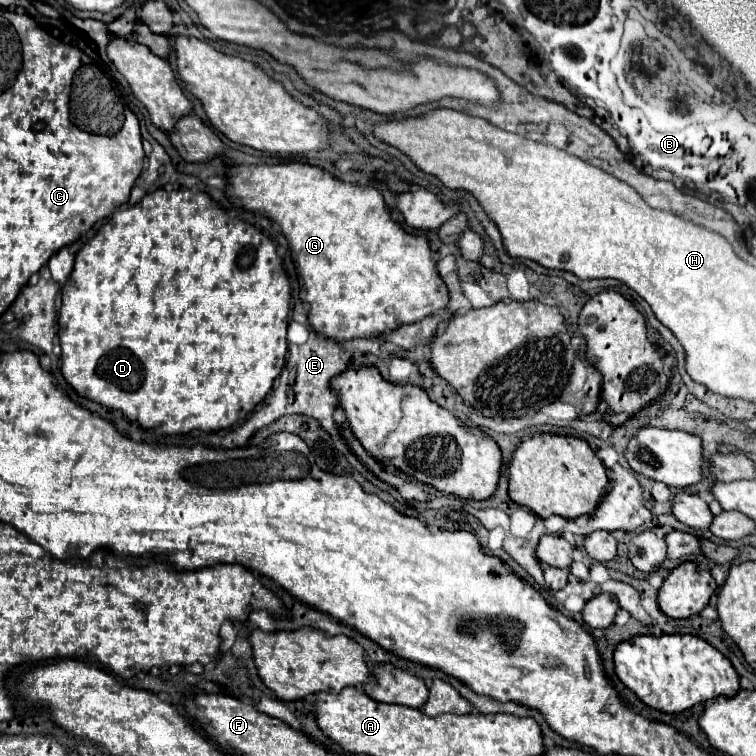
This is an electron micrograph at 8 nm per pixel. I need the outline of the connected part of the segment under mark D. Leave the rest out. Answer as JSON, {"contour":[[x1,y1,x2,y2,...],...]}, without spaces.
{"contour":[[152,190,140,204,116,210,108,222,98,230,98,234,76,254,74,270,62,286,62,306,58,312,58,336,62,348,62,374,66,382,88,400,94,400,110,410,120,410,128,420,138,422,142,428,162,428,164,434,188,434,192,430,200,432,220,432,234,426,238,418,250,414,270,392,276,376,282,370,284,356,288,352,286,328,288,328,288,306,290,306,290,286,282,272,282,260,276,254,276,246,268,236,256,230,252,224,240,218,230,218,224,210,212,204,208,194,190,190]]}

